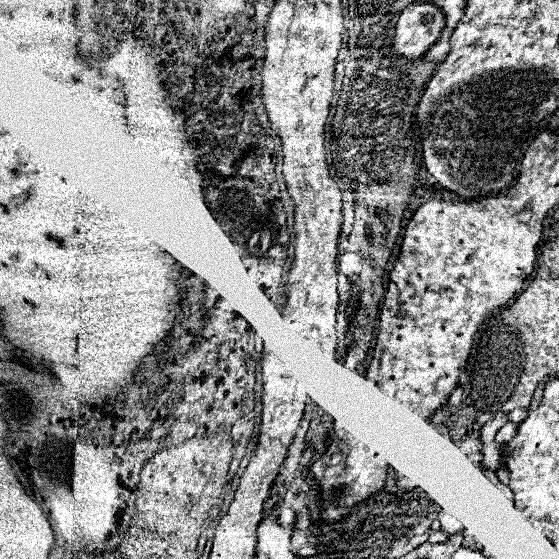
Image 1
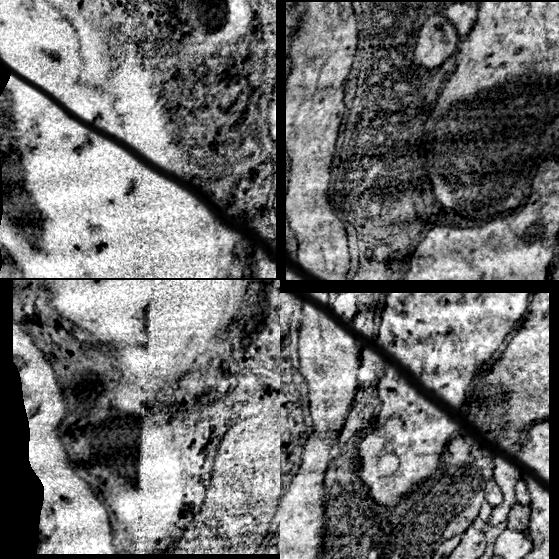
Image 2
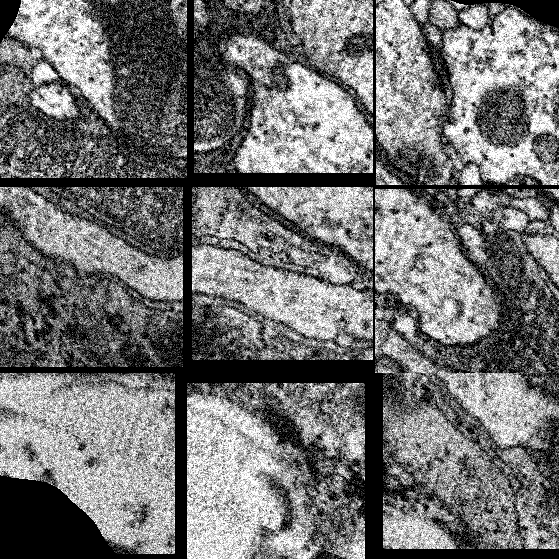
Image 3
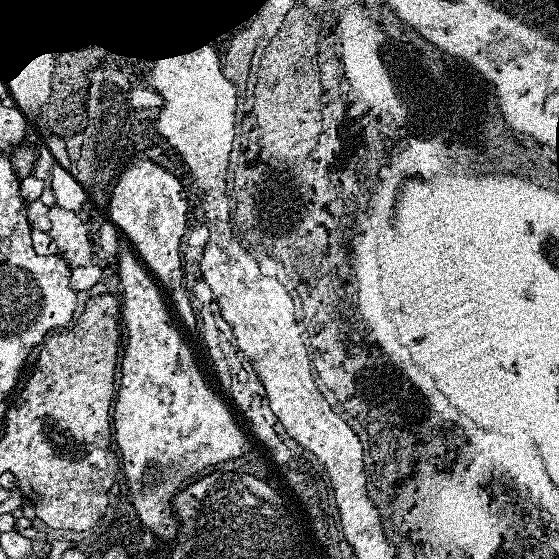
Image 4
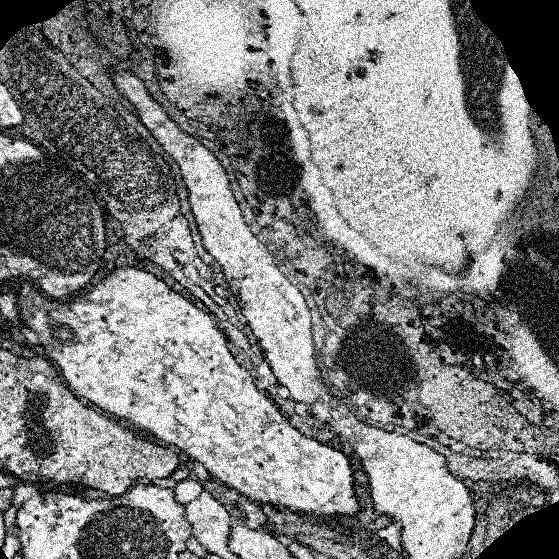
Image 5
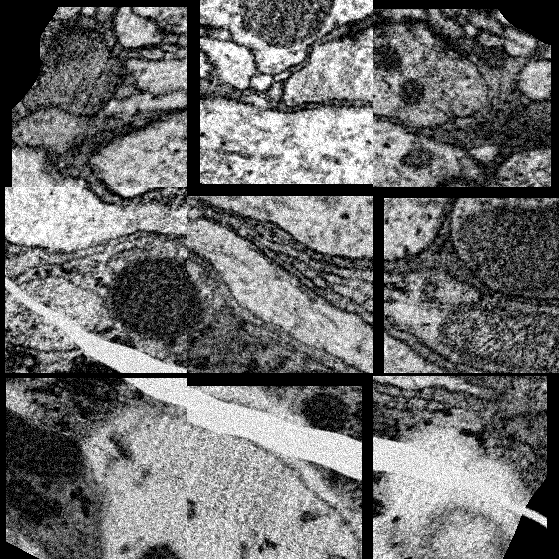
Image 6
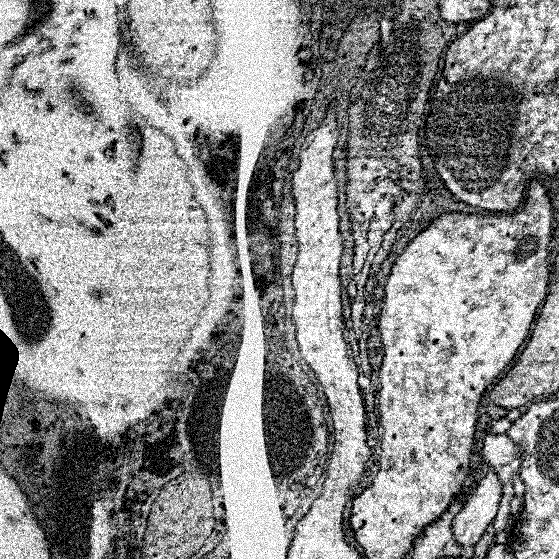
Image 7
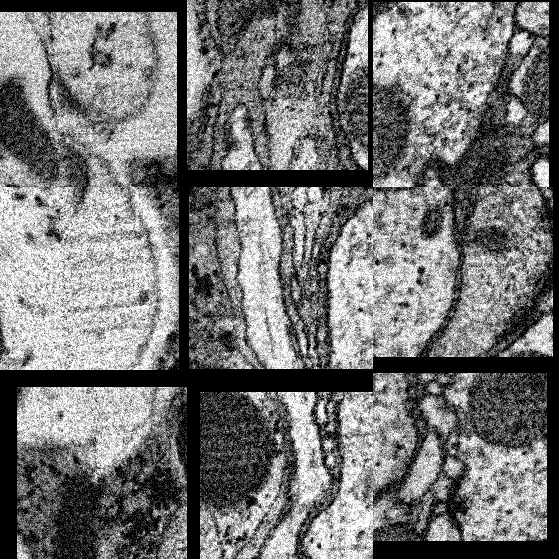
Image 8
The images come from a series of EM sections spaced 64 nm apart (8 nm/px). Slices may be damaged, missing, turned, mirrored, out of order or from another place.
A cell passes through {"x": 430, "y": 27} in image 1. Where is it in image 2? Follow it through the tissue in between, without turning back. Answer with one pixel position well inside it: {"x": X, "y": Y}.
{"x": 437, "y": 41}

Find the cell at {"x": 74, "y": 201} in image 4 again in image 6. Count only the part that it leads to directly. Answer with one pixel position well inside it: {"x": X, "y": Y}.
{"x": 162, "y": 76}

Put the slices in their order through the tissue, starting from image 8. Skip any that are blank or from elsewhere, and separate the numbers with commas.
8, 7, 6, 5, 4, 3, 2, 1

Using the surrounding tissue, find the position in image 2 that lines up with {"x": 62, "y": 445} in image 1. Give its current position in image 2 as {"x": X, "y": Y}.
{"x": 129, "y": 423}

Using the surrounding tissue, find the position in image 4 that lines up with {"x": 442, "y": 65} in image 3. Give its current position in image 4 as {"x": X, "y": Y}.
{"x": 14, "y": 381}

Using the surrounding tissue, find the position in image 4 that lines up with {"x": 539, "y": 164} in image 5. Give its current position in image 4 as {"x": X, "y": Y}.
{"x": 535, "y": 163}

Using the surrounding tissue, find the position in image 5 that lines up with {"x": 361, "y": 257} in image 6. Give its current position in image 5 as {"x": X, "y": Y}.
{"x": 176, "y": 291}

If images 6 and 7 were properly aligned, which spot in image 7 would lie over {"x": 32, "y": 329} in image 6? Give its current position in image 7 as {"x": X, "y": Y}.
{"x": 164, "y": 523}

